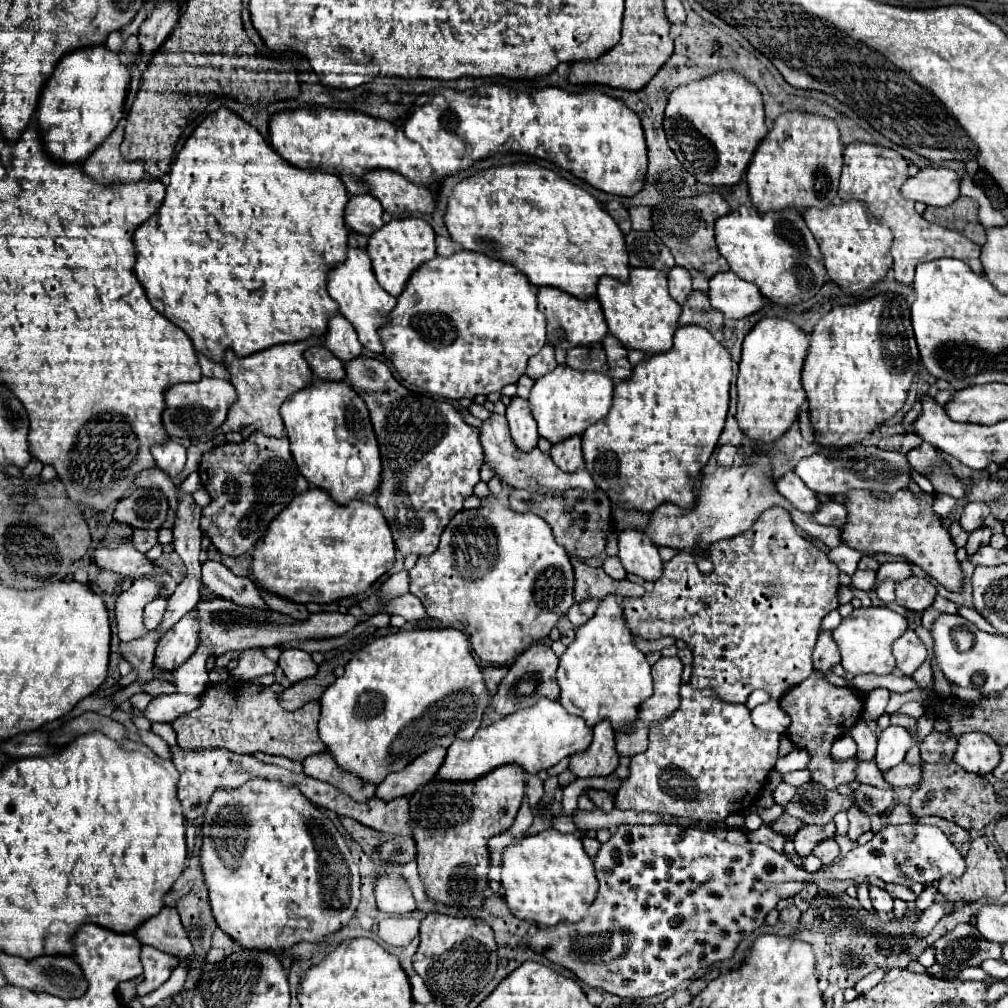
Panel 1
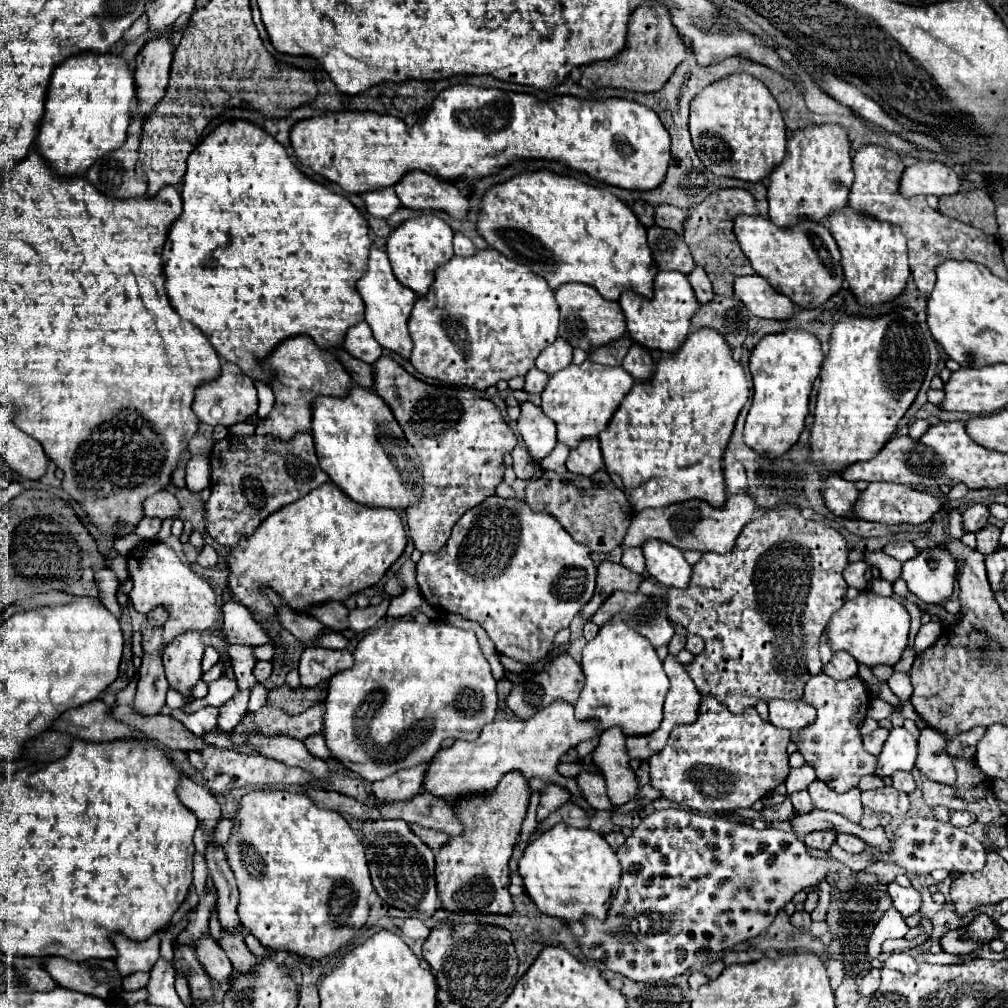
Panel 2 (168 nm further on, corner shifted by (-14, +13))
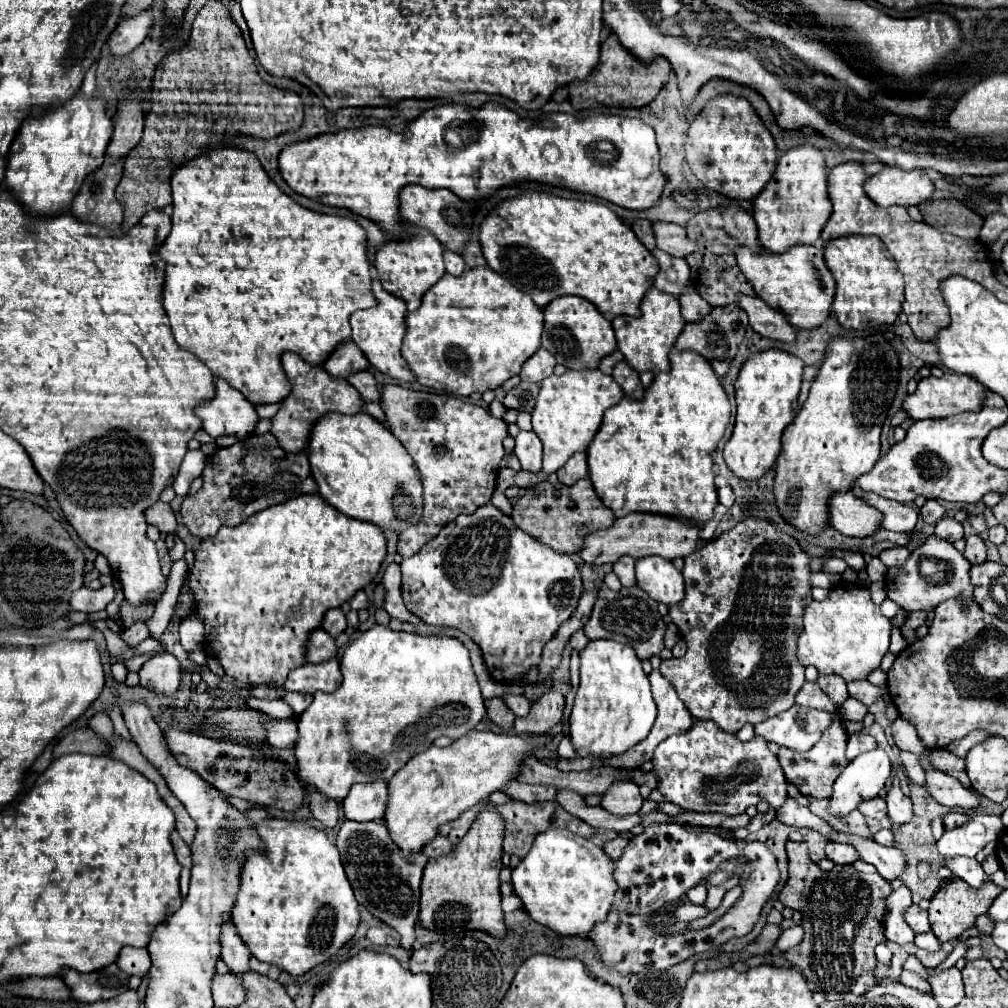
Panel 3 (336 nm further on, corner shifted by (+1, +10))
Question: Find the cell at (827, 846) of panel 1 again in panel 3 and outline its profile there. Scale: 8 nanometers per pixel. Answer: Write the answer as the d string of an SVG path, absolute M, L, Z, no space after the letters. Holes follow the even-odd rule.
M828 841L826 843L826 857L832 859L834 863L838 863L838 865L848 865L848 863L854 863L858 859L858 853L850 845Z

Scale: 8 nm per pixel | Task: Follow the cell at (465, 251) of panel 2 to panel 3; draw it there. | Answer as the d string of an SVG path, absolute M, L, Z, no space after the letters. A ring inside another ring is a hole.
M446 249L444 251L444 263L446 263L446 271L452 275L460 275L464 271L464 259L460 257L460 253Z

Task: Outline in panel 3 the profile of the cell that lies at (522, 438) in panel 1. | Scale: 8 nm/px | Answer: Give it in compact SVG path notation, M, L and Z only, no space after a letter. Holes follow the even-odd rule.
M520 431L516 435L516 457L522 469L540 471L542 469L542 443L534 431Z

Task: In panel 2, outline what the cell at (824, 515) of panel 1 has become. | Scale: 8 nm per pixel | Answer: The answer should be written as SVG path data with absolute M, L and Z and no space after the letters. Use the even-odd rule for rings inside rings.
M873 482L867 486L867 490L861 492L859 502L855 504L855 516L861 520L869 520L869 522L883 522L883 524L923 524L929 522L935 512L941 510L941 506L947 502L945 496L935 498L931 494L925 492L917 492L909 486L903 484L885 484L885 482Z

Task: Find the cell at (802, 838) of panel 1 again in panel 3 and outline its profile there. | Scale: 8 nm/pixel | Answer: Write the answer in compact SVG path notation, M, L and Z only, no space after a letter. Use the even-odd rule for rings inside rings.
M788 841L786 843L788 861L790 861L790 879L780 891L780 901L784 907L802 911L802 927L806 931L800 945L786 953L790 965L798 967L812 991L852 991L854 981L862 973L872 973L876 967L874 947L884 939L884 899L892 891L890 883L878 873L860 873L850 867L848 879L826 879L826 873L810 859L806 841ZM826 881L830 881L830 893L824 891ZM854 895L856 905L840 905L842 899Z

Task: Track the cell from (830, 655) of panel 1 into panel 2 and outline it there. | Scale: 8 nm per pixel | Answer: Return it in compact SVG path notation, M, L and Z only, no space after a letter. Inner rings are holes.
M837 652L831 662L823 668L823 672L835 680L849 680L851 676L857 676L857 664L851 654Z

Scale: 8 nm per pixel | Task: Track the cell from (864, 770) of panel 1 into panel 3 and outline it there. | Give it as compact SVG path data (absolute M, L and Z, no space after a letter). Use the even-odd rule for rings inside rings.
M894 779L890 791L886 793L886 803L888 803L888 817L890 821L902 825L902 823L908 823L912 819L912 803L910 799L902 793L898 781Z

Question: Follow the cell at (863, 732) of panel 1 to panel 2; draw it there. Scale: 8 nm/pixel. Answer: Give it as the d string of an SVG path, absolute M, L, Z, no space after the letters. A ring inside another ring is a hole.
M877 728L873 734L865 736L865 738L863 738L863 744L865 744L867 752L879 756L879 752L881 752L881 748L883 748L887 736L889 736L889 730L885 730L885 728Z

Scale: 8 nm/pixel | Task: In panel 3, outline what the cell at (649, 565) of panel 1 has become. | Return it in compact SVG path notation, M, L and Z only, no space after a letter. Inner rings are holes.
M642 557L636 561L636 581L652 599L674 605L684 599L682 573L664 557Z

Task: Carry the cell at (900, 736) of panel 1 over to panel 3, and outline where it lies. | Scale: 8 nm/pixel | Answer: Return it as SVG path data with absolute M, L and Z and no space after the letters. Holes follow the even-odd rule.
M882 747L858 755L836 779L830 797L830 811L834 815L848 815L860 801L876 797L890 775L892 763Z

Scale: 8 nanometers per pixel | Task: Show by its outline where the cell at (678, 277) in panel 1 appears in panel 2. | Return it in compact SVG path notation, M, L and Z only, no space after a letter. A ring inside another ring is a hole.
M697 266L689 276L689 284L693 286L693 290L695 290L695 296L697 296L697 300L701 302L701 304L707 304L709 300L713 300L713 288L711 288L711 282L709 282L709 278L707 278L707 274L705 274L705 270L701 268L701 266Z

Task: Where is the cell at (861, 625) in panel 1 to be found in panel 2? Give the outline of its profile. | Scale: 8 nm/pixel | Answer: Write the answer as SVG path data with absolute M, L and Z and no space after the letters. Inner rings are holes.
M861 590L857 598L847 600L843 608L831 616L825 632L833 652L849 652L859 664L865 664L869 668L879 664L893 666L899 662L907 646L909 622L909 612L897 598L885 598L871 590Z

